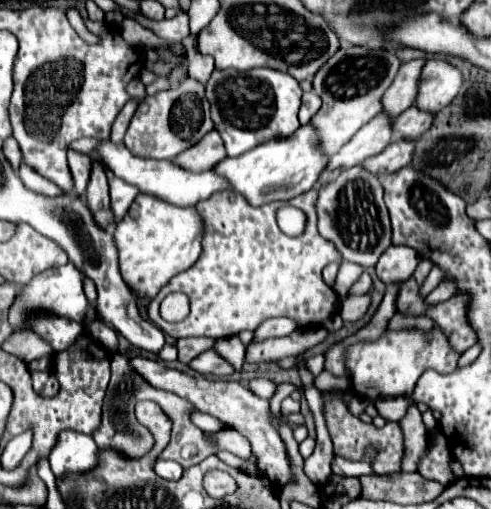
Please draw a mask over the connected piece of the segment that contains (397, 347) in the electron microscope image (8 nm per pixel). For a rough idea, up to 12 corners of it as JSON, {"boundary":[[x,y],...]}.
{"boundary":[[436,327],[388,331],[346,353],[362,399],[408,395],[460,353]]}

